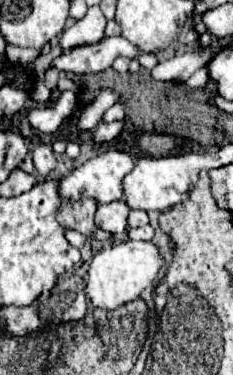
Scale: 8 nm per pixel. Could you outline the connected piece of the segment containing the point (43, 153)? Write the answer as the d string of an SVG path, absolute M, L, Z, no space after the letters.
M45 143L37 145L35 151L33 151L33 163L35 163L35 169L41 177L47 177L51 171L57 169L57 159L53 155L53 149Z

